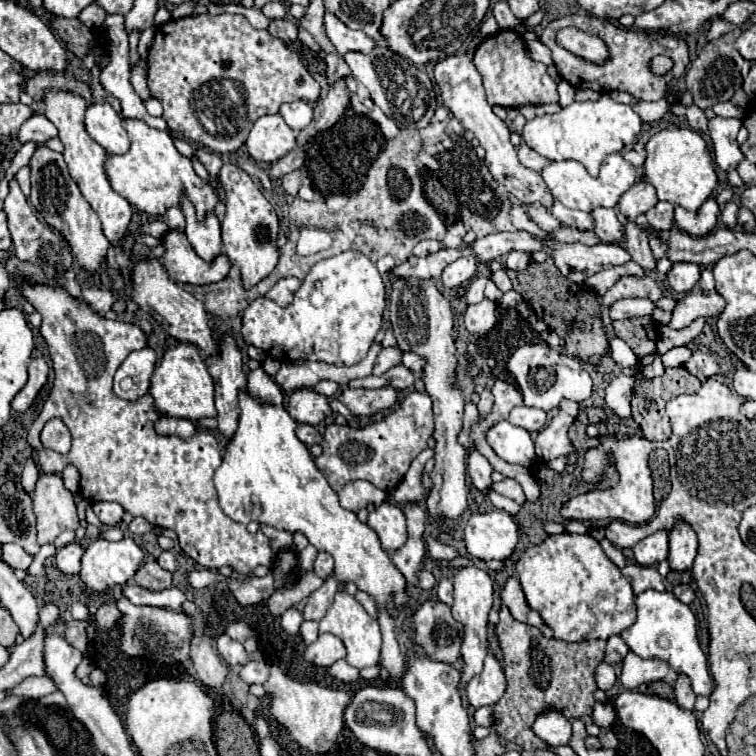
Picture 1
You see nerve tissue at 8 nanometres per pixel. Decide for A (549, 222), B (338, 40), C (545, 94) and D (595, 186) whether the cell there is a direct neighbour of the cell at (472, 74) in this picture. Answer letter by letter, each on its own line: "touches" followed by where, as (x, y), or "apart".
A: touches (539, 203)
B: apart
C: touches (482, 81)
D: touches (547, 186)

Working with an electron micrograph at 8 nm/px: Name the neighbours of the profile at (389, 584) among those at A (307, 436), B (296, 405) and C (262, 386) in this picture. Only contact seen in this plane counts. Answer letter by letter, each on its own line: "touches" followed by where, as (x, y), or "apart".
A: touches (299, 438)
B: touches (290, 415)
C: touches (262, 401)

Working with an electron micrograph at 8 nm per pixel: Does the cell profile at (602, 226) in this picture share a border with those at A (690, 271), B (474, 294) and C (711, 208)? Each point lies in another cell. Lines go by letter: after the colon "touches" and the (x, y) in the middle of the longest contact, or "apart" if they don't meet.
A: apart
B: apart
C: apart

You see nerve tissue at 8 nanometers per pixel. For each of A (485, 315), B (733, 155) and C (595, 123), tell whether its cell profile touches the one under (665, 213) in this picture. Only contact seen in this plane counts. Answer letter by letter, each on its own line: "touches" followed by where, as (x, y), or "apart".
A: apart
B: apart
C: apart

